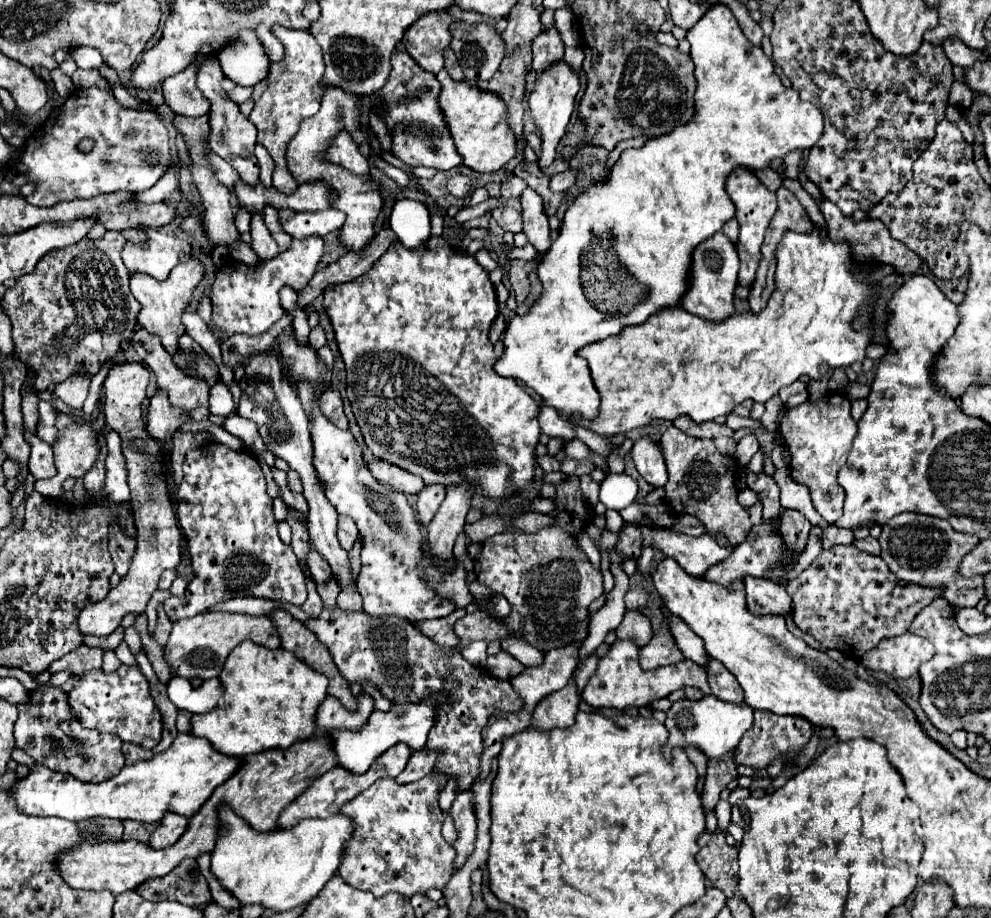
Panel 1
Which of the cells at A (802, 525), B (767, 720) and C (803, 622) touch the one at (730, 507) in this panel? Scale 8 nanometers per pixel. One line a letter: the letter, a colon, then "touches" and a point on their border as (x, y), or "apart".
A: apart
B: apart
C: apart

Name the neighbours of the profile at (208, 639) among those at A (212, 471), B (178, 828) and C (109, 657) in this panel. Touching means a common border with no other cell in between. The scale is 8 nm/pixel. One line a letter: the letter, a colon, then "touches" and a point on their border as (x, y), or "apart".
A: touches (191, 616)
B: apart
C: apart

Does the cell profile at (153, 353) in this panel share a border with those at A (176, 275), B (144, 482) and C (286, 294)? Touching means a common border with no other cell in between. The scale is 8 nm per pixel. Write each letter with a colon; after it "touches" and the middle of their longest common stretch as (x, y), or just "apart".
A: touches (158, 338)
B: touches (144, 364)
C: apart

